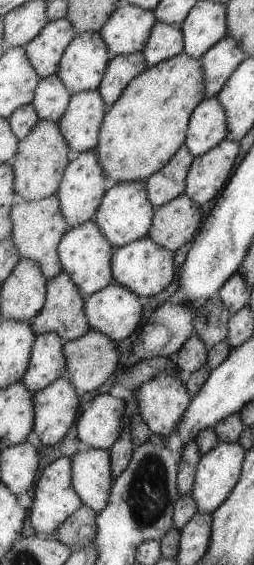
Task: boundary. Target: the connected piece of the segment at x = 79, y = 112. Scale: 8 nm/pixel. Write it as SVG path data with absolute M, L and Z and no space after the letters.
M100 90L73 94L69 110L66 111L59 123L74 155L97 149L97 145L100 143L101 125L104 123L108 111L109 105Z

